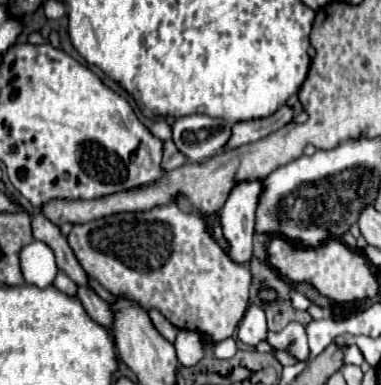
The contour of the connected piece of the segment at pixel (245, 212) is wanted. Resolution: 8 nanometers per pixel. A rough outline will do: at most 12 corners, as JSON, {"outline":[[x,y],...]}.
{"outline":[[261,178],[235,182],[221,210],[229,256],[253,254]]}

